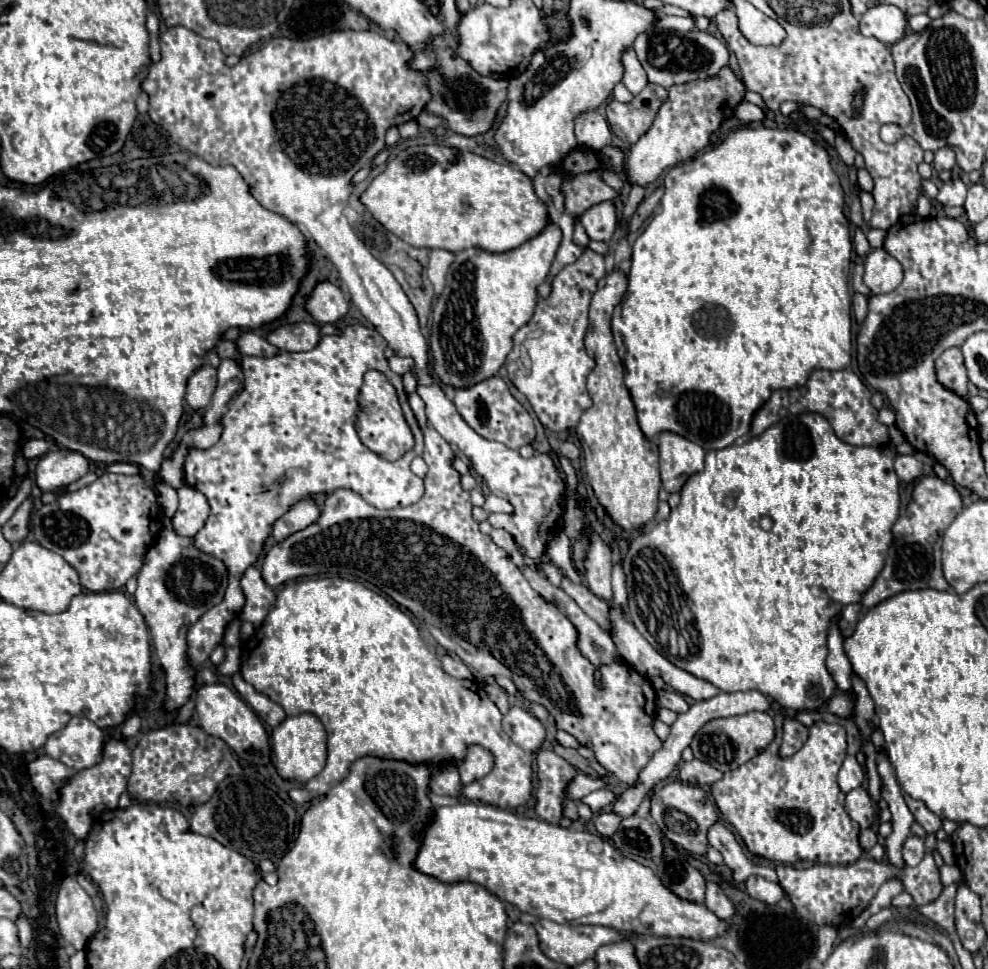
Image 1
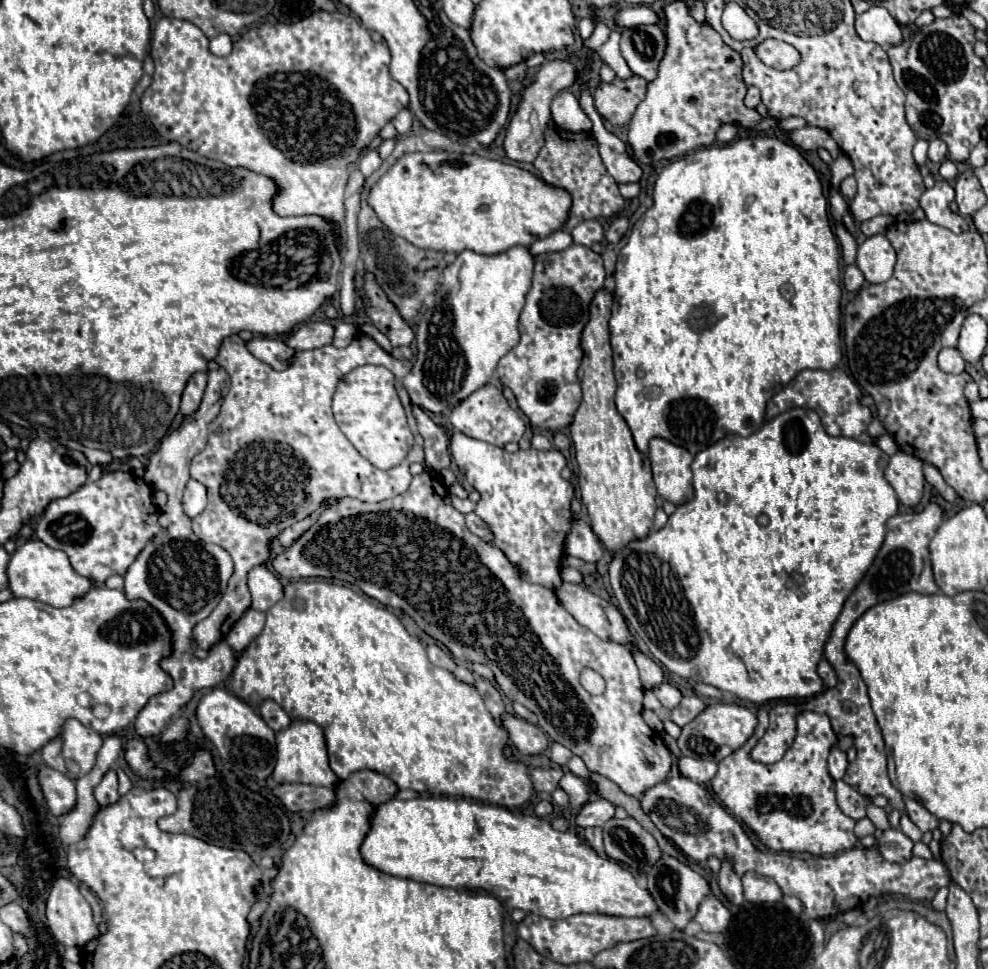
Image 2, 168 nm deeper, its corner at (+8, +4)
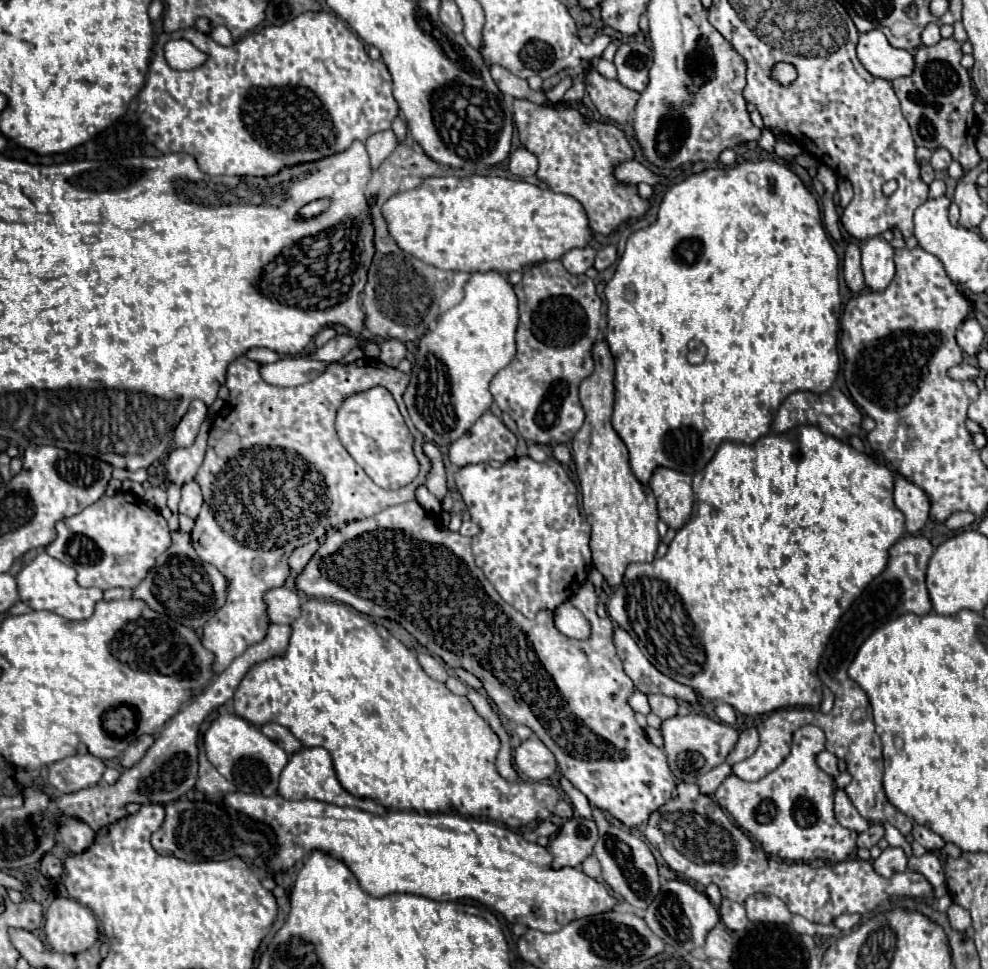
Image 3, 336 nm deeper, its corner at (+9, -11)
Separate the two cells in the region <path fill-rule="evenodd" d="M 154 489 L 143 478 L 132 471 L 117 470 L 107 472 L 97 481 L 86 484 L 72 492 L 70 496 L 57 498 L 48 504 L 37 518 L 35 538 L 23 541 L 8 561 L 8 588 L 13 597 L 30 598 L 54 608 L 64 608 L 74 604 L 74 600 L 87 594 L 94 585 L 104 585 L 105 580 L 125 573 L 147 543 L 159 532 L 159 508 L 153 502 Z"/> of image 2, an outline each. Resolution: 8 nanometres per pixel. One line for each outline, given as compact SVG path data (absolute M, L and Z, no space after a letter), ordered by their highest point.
M117 470L107 472L97 481L87 481L86 484L72 492L70 496L57 498L48 504L40 517L34 531L36 539L63 550L71 566L80 576L93 581L94 585L104 585L105 580L115 575L124 577L125 573L147 543L159 532L159 508L153 502L154 489L143 478L139 478L132 471Z
M36 538L23 541L22 545L17 547L8 561L7 576L8 588L13 597L38 600L54 608L71 606L75 599L87 594L94 586L92 580L75 572L63 550L51 548Z

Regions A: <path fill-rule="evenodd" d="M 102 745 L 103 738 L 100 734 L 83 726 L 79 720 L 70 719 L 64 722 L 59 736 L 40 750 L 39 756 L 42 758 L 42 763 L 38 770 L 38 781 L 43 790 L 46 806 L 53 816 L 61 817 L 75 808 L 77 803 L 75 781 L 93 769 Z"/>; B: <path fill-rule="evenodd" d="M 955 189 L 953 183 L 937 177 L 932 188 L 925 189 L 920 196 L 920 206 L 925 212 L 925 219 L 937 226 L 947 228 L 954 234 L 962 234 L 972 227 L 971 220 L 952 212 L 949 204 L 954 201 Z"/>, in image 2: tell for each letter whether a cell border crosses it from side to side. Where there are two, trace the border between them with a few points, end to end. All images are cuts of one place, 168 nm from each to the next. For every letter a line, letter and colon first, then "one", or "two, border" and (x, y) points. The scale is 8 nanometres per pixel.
A: two, border (42, 763), (64, 773), (74, 782)
B: one

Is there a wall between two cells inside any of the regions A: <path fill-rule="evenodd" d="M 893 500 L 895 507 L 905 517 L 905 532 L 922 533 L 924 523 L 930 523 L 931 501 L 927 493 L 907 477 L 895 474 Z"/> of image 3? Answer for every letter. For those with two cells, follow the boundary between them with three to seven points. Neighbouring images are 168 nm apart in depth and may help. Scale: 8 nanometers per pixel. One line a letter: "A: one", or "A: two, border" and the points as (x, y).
A: one

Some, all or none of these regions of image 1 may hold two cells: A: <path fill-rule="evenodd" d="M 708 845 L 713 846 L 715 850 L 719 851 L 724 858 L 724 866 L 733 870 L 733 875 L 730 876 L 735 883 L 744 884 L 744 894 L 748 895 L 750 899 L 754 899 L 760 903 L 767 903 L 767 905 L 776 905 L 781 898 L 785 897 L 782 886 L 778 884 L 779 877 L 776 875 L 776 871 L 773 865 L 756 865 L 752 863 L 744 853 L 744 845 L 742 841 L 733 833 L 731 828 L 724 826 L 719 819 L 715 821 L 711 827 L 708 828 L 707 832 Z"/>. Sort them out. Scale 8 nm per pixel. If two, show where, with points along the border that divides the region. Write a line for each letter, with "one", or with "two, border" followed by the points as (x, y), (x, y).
A: two, border (744, 883), (752, 874), (761, 875), (777, 883)

